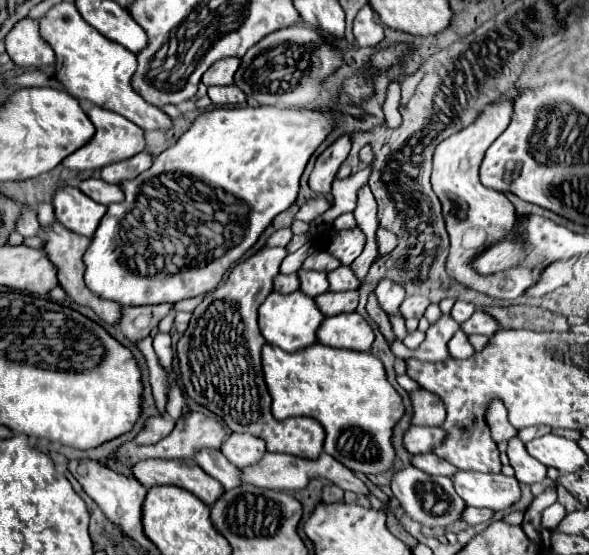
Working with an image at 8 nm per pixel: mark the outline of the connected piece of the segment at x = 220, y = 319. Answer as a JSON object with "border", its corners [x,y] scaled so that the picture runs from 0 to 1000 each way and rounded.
{"border":[[[445,445],[421,467],[401,474],[380,514],[367,517],[360,528],[346,535],[346,542],[329,557],[323,586],[316,600],[302,614],[302,658],[312,705],[333,726],[353,733],[360,744],[380,755],[390,777],[424,780],[452,795],[452,809],[458,816],[489,816],[513,827],[540,827],[550,802],[550,773],[537,755],[526,751],[492,751],[482,759],[469,759],[458,744],[455,730],[455,701],[445,676],[445,622],[452,618],[438,593],[438,550],[448,542],[455,528],[462,528],[462,503],[475,485],[479,467],[486,463],[486,449],[479,445]]]}

